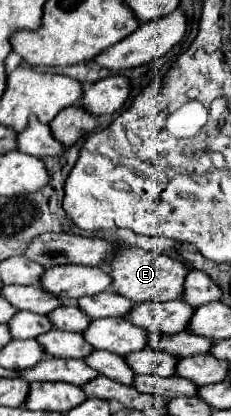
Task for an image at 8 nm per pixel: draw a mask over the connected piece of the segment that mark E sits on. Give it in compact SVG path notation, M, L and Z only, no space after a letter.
M123 244L123 248L117 252L115 260L109 262L107 266L109 276L113 278L111 288L129 298L133 304L141 304L147 300L157 300L157 302L169 302L169 300L179 300L183 298L183 284L185 284L185 276L189 272L189 268L177 260L177 258L169 258L167 254L153 254L149 250L141 250L133 244Z

